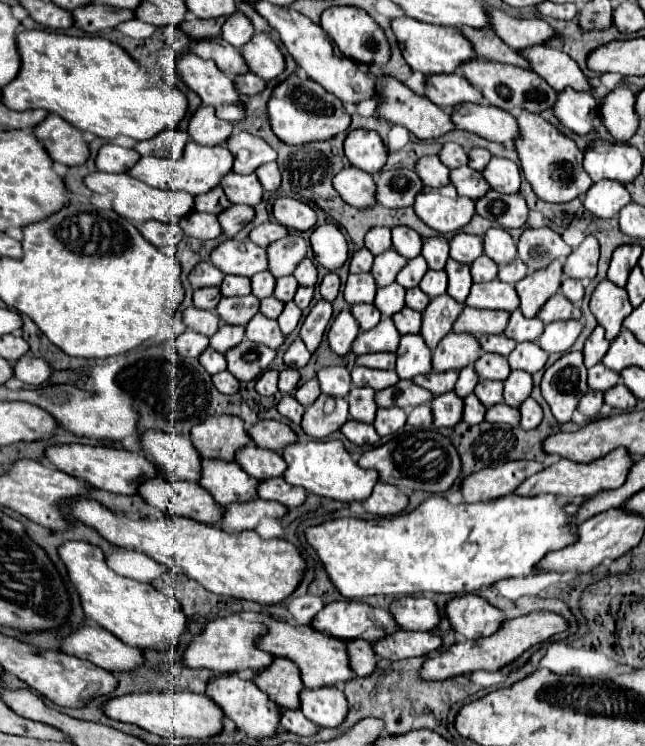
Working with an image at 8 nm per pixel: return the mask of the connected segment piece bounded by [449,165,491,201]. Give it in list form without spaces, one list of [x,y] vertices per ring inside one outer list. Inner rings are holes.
[[[467,165],[453,169],[449,177],[451,177],[451,185],[455,185],[455,189],[461,195],[465,195],[465,197],[469,197],[473,201],[479,199],[481,195],[485,195],[491,189],[489,183],[483,179],[483,175],[479,171],[473,171]]]

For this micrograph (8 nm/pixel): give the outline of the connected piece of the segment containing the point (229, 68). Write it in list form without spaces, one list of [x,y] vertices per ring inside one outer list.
[[[221,37],[203,39],[203,41],[195,39],[189,43],[189,51],[199,55],[201,59],[213,59],[217,63],[217,67],[221,71],[225,71],[225,75],[229,75],[229,77],[247,73],[247,65],[245,65],[239,49],[225,43]]]

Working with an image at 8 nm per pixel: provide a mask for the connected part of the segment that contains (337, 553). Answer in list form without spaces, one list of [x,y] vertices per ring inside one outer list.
[[[505,495],[505,499],[493,499],[491,503],[459,503],[453,505],[449,503],[445,497],[429,497],[425,499],[419,507],[415,507],[409,513],[401,513],[401,515],[389,515],[389,517],[379,517],[379,519],[355,519],[355,517],[341,517],[341,519],[333,519],[333,521],[325,521],[321,525],[309,527],[305,529],[305,539],[307,543],[315,549],[319,561],[325,567],[325,573],[329,575],[331,583],[335,585],[335,589],[345,597],[345,599],[361,599],[367,595],[413,595],[413,593],[423,593],[423,591],[431,591],[431,593],[471,593],[483,587],[493,585],[499,579],[505,577],[521,577],[521,575],[533,575],[535,573],[535,565],[541,561],[541,557],[549,551],[561,549],[565,545],[571,545],[575,541],[575,533],[573,533],[573,525],[571,525],[571,515],[567,515],[563,511],[563,505],[557,505],[553,495],[537,495],[537,497],[519,497],[519,495]]]

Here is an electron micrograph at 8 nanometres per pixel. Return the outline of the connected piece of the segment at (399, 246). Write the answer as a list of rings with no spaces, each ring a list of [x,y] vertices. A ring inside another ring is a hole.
[[[397,225],[391,229],[391,235],[393,235],[393,249],[399,251],[403,257],[411,259],[411,257],[417,257],[421,253],[421,245],[423,245],[423,239],[417,231],[413,231],[411,227],[405,227],[405,225]]]

